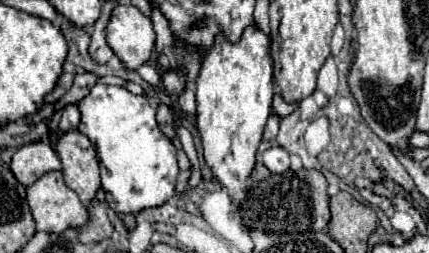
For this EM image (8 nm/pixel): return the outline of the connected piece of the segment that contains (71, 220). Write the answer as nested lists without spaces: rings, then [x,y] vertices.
[[[51,171],[27,187],[27,203],[31,207],[37,231],[63,233],[69,227],[83,227],[87,223],[87,209],[71,191],[61,171]]]

